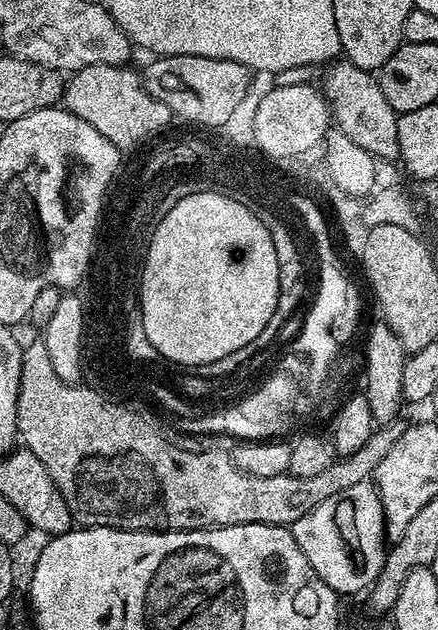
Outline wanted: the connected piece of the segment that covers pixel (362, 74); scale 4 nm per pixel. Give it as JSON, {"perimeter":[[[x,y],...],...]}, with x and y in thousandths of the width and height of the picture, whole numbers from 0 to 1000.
{"perimeter":[[[760,98],[749,103],[742,121],[740,157],[756,179],[758,195],[804,225],[824,232],[863,256],[911,249],[911,213],[906,211],[906,179],[874,156],[870,129],[858,119],[795,98]]]}

